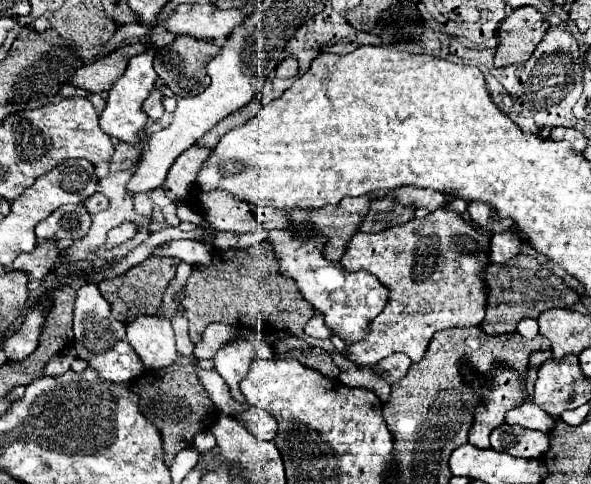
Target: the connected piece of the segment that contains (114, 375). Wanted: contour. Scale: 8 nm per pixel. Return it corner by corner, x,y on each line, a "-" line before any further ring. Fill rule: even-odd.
81,284
77,288
77,300
75,300
75,316
73,316
73,332
75,332
75,348
77,356
87,360
91,368
99,372
103,380
111,382
129,382
137,378
145,366
127,342
125,326
111,316
107,300
101,296
97,284

